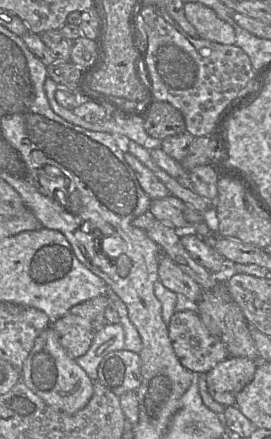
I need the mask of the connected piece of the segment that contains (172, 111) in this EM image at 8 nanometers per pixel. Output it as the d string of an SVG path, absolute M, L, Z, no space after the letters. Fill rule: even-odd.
M157 100L144 117L144 129L148 135L160 140L186 131L181 112L170 103Z

